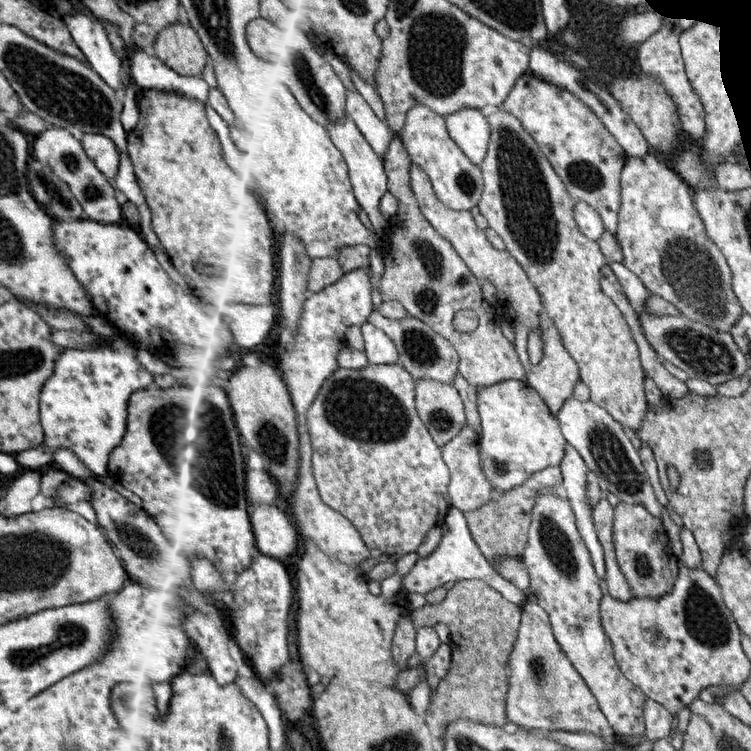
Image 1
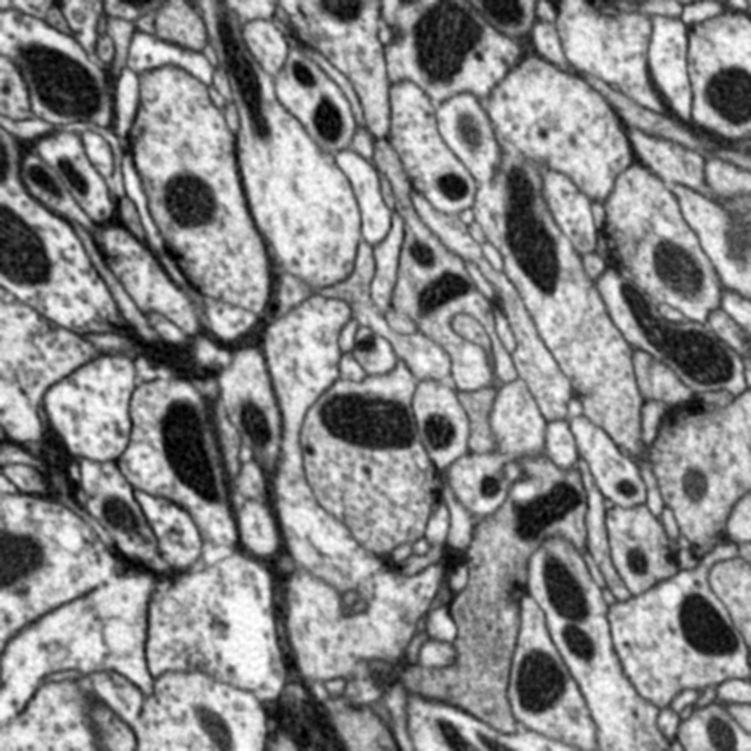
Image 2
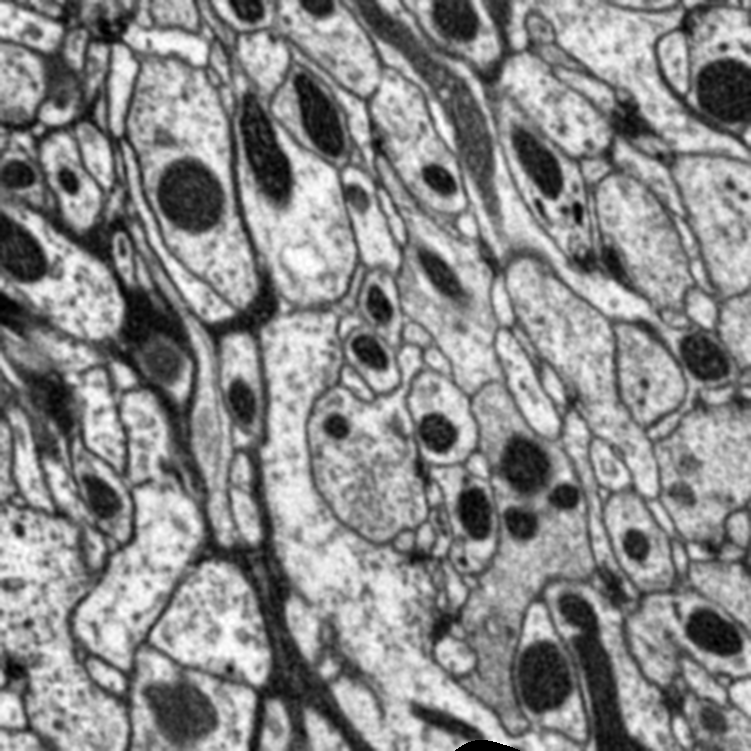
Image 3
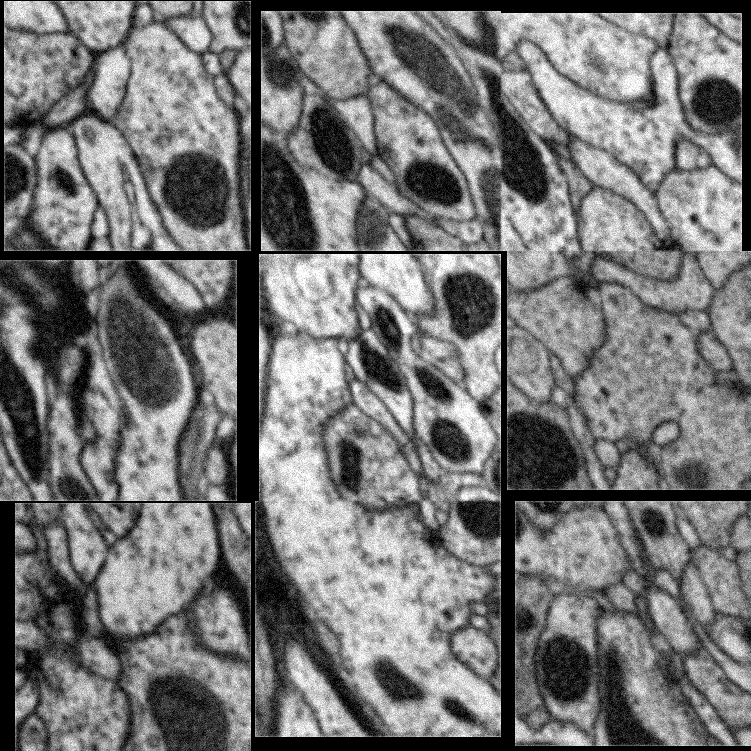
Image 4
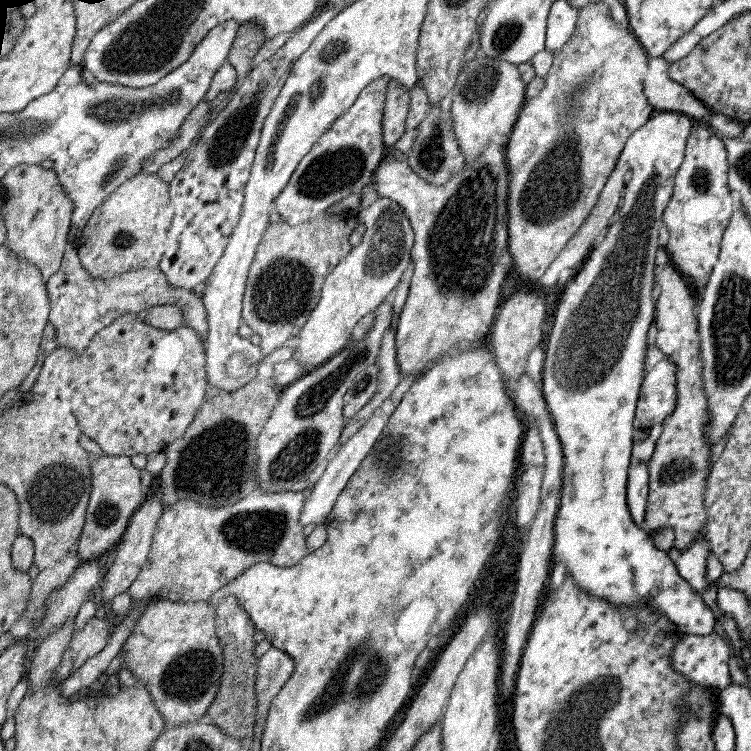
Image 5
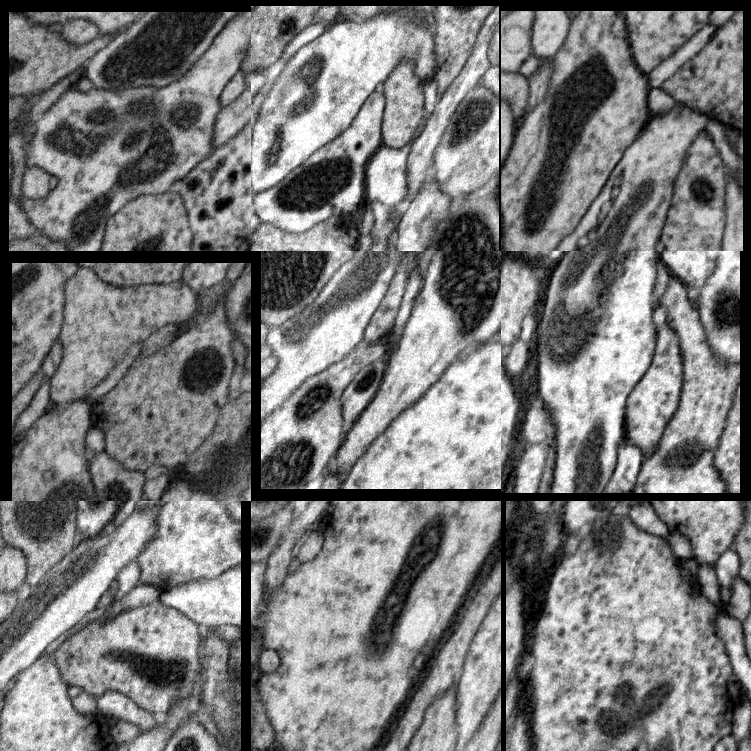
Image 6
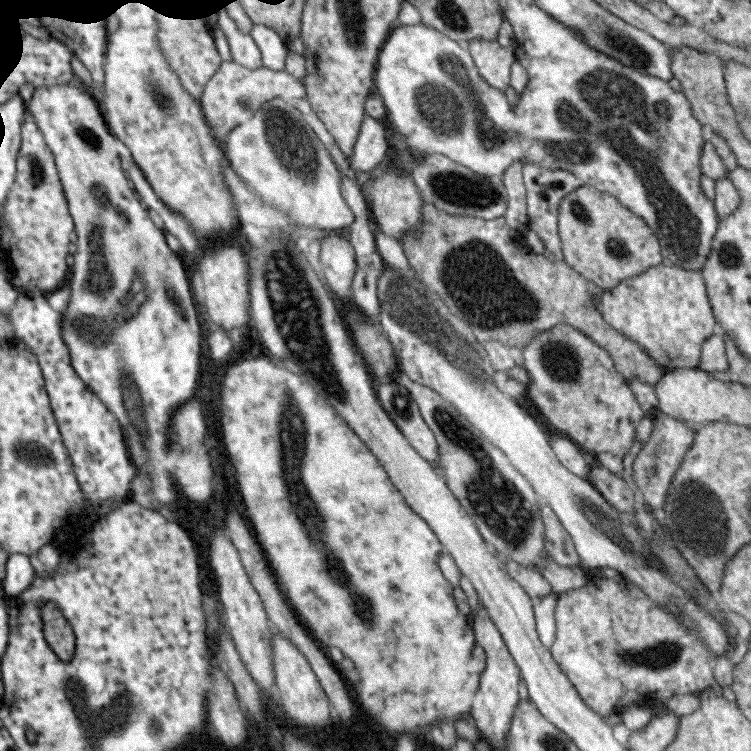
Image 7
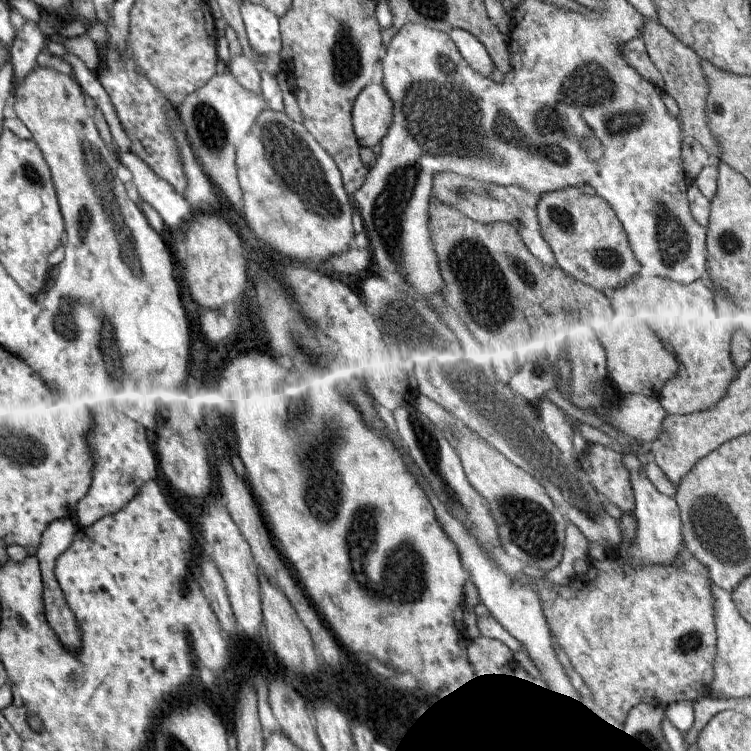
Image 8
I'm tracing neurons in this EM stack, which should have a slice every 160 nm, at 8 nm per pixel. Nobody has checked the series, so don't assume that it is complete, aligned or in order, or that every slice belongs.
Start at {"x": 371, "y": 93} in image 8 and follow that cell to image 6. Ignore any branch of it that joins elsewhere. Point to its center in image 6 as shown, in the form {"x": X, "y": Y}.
{"x": 386, "y": 176}

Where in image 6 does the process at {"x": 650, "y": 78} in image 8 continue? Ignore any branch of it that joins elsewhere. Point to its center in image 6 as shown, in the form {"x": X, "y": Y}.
{"x": 156, "y": 50}

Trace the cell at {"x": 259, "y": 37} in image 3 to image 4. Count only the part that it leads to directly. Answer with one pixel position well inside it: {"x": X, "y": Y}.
{"x": 270, "y": 86}

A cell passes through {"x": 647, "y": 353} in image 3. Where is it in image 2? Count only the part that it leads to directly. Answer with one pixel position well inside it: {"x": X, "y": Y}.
{"x": 657, "y": 381}

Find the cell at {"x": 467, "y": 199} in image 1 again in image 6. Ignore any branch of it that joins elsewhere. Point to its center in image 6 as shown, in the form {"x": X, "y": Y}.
{"x": 331, "y": 183}

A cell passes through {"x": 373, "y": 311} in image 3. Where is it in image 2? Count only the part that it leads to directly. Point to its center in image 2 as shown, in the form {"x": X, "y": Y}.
{"x": 386, "y": 253}

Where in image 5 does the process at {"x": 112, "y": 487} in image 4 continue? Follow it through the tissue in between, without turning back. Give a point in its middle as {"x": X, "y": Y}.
{"x": 635, "y": 485}

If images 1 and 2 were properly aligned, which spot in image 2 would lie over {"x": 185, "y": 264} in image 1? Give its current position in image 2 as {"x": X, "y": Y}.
{"x": 187, "y": 257}

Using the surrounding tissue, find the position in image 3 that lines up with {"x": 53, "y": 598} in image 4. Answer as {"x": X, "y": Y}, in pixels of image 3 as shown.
{"x": 39, "y": 596}

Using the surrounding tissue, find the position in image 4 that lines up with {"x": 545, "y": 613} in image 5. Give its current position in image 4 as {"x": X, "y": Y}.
{"x": 219, "y": 615}

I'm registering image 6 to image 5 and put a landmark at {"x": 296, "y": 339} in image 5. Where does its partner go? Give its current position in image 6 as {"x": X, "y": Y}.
{"x": 306, "y": 326}

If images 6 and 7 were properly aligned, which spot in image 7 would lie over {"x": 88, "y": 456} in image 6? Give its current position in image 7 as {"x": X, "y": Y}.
{"x": 673, "y": 444}

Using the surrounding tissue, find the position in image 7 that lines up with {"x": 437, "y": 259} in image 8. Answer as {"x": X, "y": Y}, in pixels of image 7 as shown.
{"x": 445, "y": 258}

